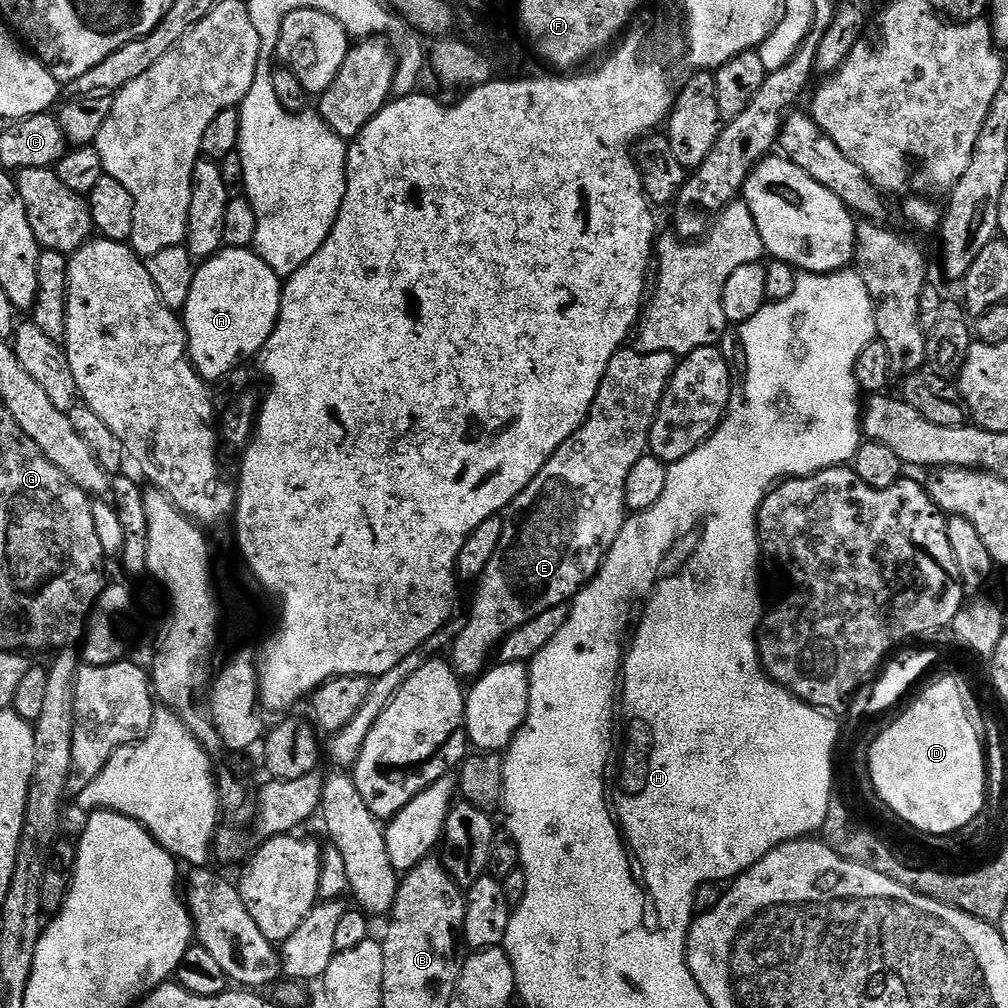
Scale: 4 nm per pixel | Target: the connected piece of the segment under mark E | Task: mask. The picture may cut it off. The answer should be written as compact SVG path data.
M621 350L610 358L606 374L598 386L598 394L590 406L588 416L576 433L538 470L538 474L504 509L504 533L490 566L480 575L475 585L476 597L472 600L472 613L468 621L450 644L450 663L457 676L476 678L489 667L488 655L499 649L500 643L518 626L526 626L530 618L546 614L546 610L567 605L578 595L584 585L596 577L605 556L614 546L626 519L624 499L626 478L634 462L648 452L648 435L656 417L656 407L664 396L668 379L674 374L677 357L663 352L646 354L635 350Z

